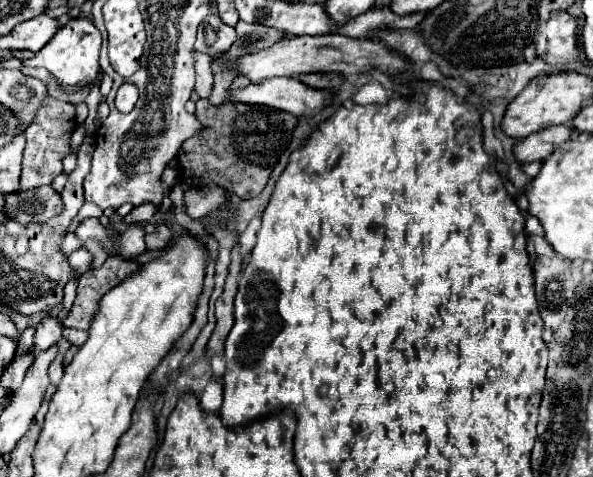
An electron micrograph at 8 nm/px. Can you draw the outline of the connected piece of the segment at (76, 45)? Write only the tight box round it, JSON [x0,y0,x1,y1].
[23,17,101,93]

